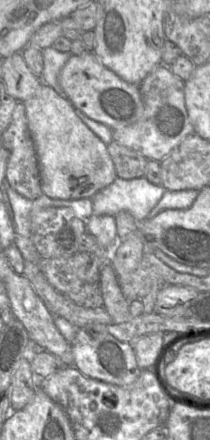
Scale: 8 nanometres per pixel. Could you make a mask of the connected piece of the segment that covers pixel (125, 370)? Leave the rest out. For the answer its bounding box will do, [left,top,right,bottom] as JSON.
[72,329,140,386]

